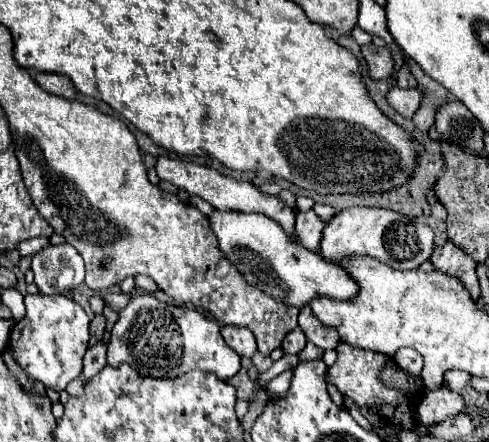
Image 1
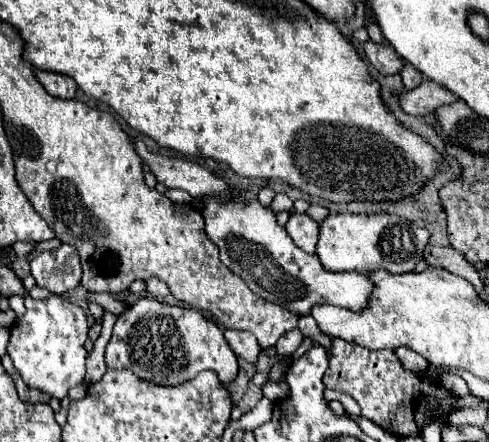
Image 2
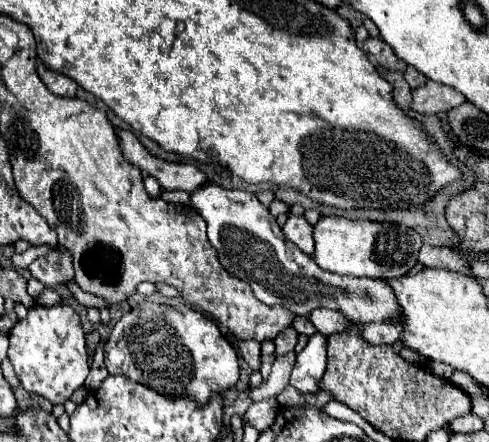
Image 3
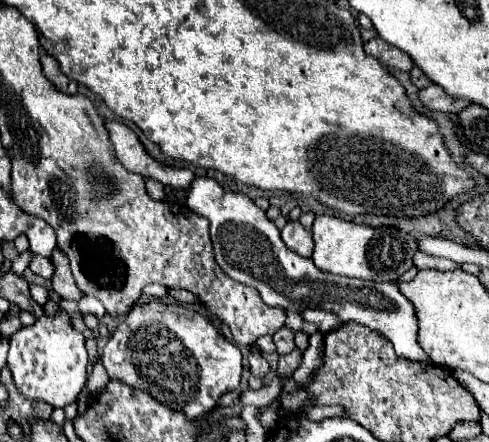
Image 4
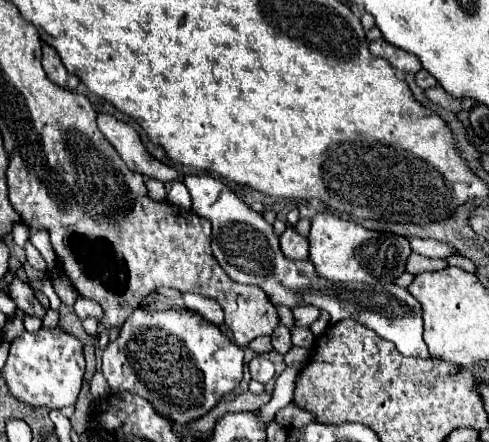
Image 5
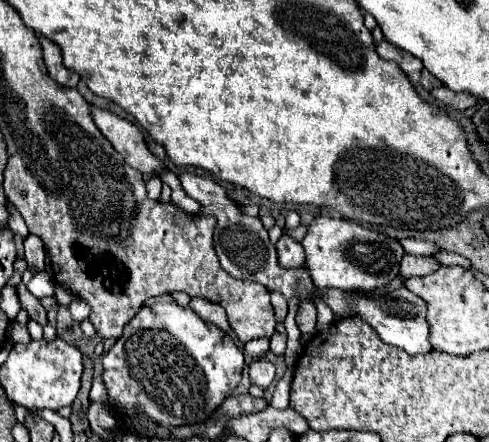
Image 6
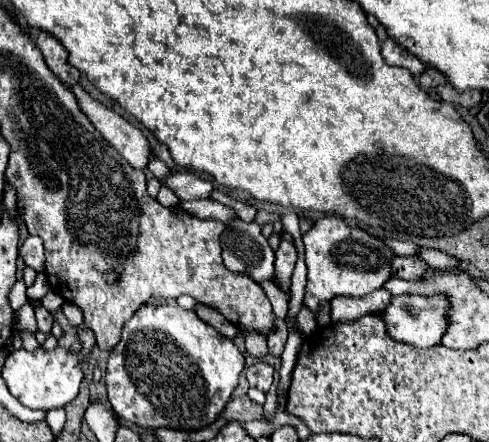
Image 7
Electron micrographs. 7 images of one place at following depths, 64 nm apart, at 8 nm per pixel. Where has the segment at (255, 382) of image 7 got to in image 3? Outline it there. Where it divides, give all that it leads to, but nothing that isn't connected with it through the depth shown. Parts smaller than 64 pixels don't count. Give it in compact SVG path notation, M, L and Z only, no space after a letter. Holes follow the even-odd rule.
M238 340L238 352L248 362L252 370L260 368L260 342L256 340Z

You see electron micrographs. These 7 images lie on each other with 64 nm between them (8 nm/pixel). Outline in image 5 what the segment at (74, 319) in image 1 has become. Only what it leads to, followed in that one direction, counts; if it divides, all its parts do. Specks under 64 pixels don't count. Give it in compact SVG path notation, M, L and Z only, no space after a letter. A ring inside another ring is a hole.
M60 324L56 328L42 326L36 334L24 332L22 336L12 340L2 374L8 382L12 396L26 404L48 406L50 410L72 406L76 404L76 396L82 388L84 376L82 342L76 336L64 332Z

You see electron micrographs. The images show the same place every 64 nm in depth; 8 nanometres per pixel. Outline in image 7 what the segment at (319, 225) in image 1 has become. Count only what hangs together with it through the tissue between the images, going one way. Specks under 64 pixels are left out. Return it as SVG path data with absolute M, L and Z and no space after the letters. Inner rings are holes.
M282 238L280 248L276 250L276 276L278 276L278 284L284 292L288 292L288 288L290 288L290 276L292 276L296 260L298 260L298 252L296 252L294 242Z

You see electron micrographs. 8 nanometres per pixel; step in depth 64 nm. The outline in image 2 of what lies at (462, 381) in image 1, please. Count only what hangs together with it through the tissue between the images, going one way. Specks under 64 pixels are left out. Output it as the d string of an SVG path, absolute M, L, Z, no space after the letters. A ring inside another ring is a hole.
M446 373L441 379L441 385L457 396L465 396L470 393L465 380L456 374Z

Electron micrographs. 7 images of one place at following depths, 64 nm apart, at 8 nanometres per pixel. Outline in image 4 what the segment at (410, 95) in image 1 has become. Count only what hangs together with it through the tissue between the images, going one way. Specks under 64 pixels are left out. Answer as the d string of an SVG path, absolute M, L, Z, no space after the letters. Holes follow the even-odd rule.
M430 84L426 88L422 88L418 92L418 98L422 102L424 108L428 110L438 110L438 112L448 112L448 114L456 114L460 110L464 110L470 102L464 98L452 98L450 94L444 92L444 88L440 88L438 84Z

